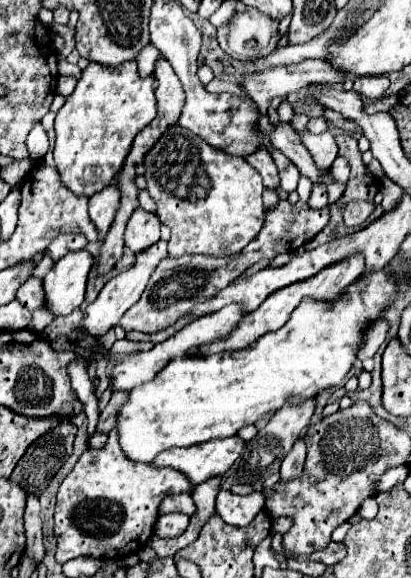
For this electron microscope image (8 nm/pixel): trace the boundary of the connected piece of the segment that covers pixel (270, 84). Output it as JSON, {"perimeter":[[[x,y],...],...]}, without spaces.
{"perimeter":[[[303,60],[299,64],[293,64],[293,66],[279,66],[279,68],[271,68],[263,74],[255,74],[255,76],[247,76],[247,80],[243,80],[243,88],[247,90],[247,94],[257,102],[259,106],[259,112],[261,114],[267,114],[267,108],[271,104],[273,98],[283,98],[283,96],[289,96],[291,92],[295,90],[301,90],[309,84],[323,84],[323,86],[335,86],[339,82],[343,82],[345,78],[349,78],[347,72],[343,70],[335,70],[331,66],[331,62],[327,60]]]}

